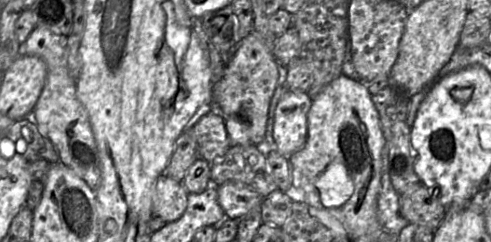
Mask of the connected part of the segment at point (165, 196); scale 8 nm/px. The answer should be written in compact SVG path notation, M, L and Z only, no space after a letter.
M162 174L155 184L152 217L158 216L166 223L178 220L187 208L187 196L182 182Z

